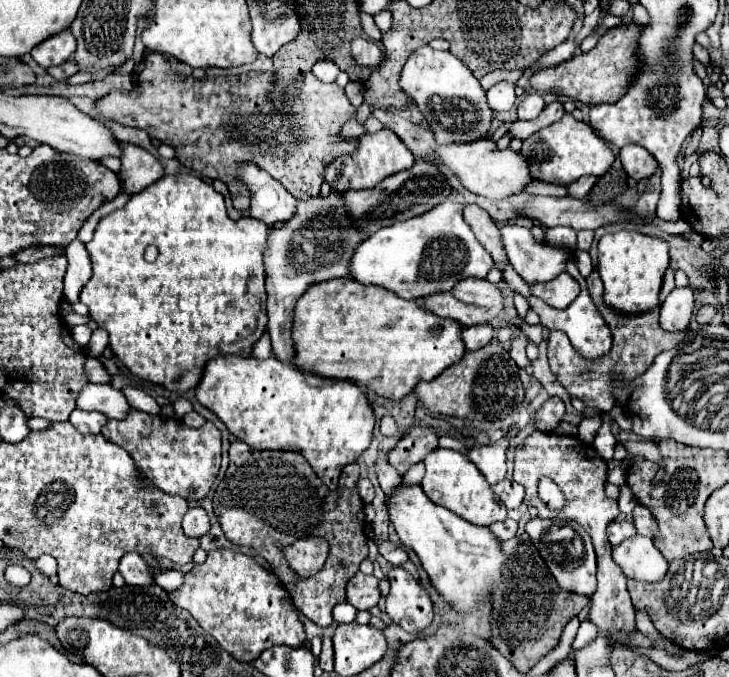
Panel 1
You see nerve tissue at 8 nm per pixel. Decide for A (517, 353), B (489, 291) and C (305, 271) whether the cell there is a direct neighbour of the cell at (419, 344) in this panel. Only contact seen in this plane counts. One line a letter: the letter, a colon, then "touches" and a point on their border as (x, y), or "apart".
A: apart
B: touches (440, 316)
C: touches (294, 307)

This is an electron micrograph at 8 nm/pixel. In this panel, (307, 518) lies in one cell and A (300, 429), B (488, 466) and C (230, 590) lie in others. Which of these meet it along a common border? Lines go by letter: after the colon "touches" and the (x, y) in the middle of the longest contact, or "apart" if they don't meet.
A: touches (304, 458)
B: apart
C: touches (284, 584)

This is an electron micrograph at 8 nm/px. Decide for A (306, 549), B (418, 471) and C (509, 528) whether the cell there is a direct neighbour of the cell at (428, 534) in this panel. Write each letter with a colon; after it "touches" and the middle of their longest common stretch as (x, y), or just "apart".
A: apart
B: touches (410, 483)
C: touches (494, 535)

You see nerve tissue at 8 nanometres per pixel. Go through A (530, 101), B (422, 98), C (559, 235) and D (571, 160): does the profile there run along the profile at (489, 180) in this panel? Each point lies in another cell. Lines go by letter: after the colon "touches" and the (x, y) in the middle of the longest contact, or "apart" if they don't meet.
A: apart
B: touches (462, 143)
C: apart
D: touches (529, 164)

